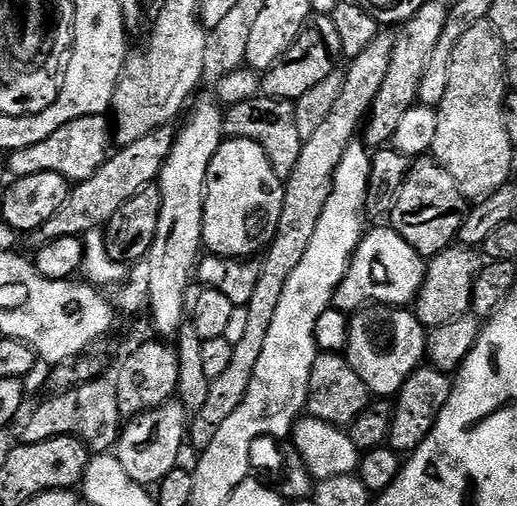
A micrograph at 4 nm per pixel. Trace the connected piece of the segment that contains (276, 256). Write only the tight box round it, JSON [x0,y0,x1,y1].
[192,32,395,435]

